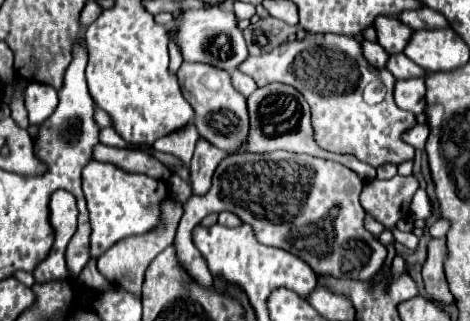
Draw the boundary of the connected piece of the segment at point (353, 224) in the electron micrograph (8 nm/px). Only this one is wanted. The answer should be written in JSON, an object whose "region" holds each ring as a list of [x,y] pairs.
{"region":[[[282,150],[270,154],[230,154],[218,164],[208,194],[192,196],[182,204],[184,214],[176,230],[174,248],[178,264],[186,268],[196,284],[212,288],[214,278],[206,270],[202,254],[190,242],[190,230],[210,212],[224,210],[252,224],[262,244],[292,252],[316,274],[368,282],[382,268],[388,250],[364,228],[366,212],[360,204],[364,182],[360,176],[340,162],[310,158],[310,166],[306,166],[294,158],[304,158],[304,154],[298,156]]]}

